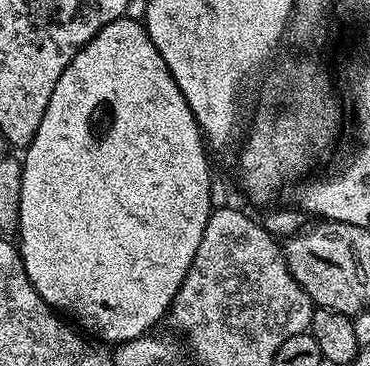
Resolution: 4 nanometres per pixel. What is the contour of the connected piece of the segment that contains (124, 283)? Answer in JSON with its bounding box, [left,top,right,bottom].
[18,16,214,344]

